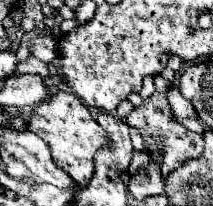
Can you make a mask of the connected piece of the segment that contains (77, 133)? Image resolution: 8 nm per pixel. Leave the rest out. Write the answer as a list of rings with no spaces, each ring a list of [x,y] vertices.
[[[57,92],[55,96],[51,96],[43,104],[39,104],[33,110],[33,114],[27,122],[27,128],[51,146],[51,154],[53,154],[55,162],[59,164],[59,168],[63,168],[67,174],[71,174],[73,180],[77,184],[81,184],[83,188],[89,184],[89,180],[93,176],[95,152],[111,144],[107,132],[97,124],[97,120],[91,116],[89,108],[85,104],[81,104],[75,94],[67,94],[67,92]]]

